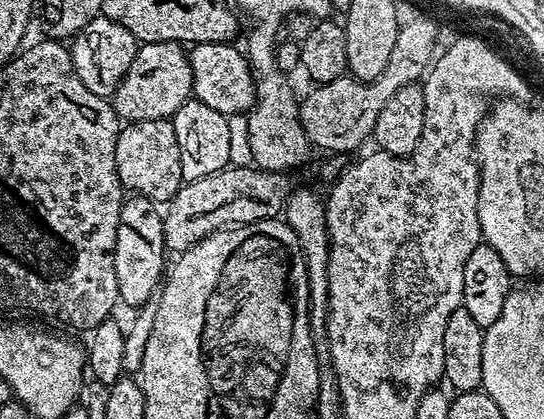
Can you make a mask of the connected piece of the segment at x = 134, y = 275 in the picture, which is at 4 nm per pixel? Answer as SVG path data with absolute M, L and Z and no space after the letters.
M128 195L121 206L117 226L117 246L115 247L115 273L119 299L131 310L137 310L149 298L154 288L160 287L165 276L165 245L163 242L163 218L155 201L143 196Z

